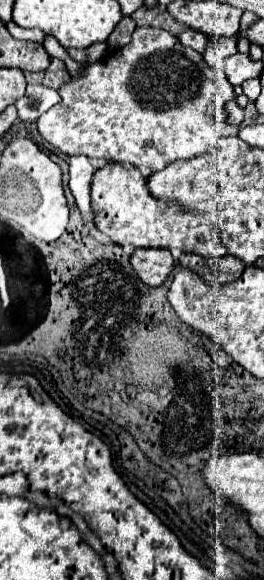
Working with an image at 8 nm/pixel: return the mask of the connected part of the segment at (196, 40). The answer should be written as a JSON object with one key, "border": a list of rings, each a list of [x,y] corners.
{"border":[[[194,29],[182,31],[182,33],[178,35],[178,41],[180,41],[182,45],[186,45],[186,47],[198,51],[198,53],[204,53],[204,51],[206,51],[206,37],[204,37],[202,33],[194,31]]]}

